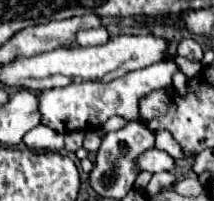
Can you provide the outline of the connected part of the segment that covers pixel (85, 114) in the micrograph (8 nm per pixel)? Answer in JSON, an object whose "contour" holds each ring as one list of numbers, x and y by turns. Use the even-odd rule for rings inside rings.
{"contour":[[164,59,160,63,154,63,150,67,132,71,130,75,118,77,110,83,72,83,66,87,56,87,40,93,40,111,42,111,42,123,58,133,68,131,98,131,110,117,118,115,126,121,138,121,140,119,140,99,146,97,152,91,158,89,172,89,172,77,178,71,178,65,174,59]]}

